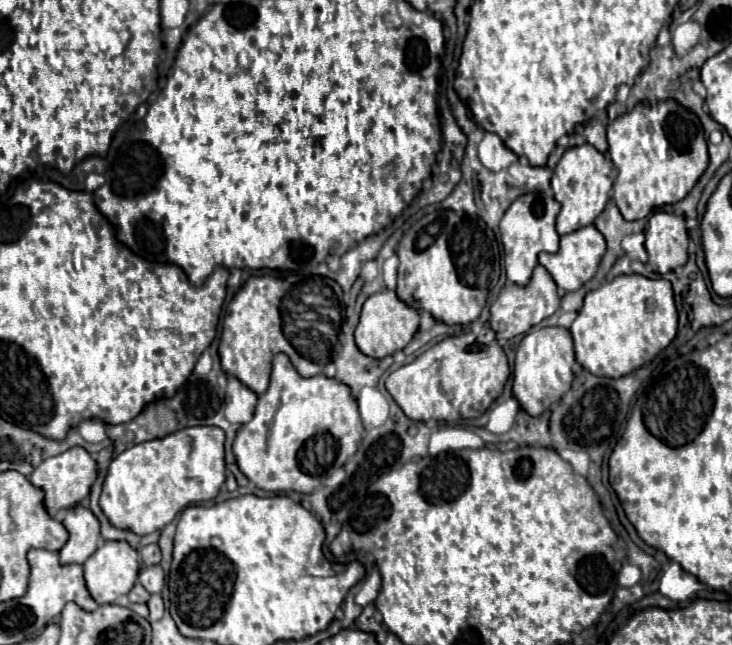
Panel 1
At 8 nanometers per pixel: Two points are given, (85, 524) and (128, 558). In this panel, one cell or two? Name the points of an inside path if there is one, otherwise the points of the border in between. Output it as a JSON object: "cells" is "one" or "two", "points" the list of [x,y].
{"cells":"two","points":[[82,564],[93,555],[98,546],[100,546],[100,542],[103,541]]}

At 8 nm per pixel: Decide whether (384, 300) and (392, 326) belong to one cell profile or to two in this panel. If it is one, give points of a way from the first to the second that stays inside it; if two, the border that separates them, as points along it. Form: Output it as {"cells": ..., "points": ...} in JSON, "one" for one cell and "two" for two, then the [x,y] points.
{"cells":"one","points":[[388,315]]}

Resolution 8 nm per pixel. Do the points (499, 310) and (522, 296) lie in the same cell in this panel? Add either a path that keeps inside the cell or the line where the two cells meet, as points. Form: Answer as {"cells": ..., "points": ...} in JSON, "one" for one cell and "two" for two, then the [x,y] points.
{"cells":"one","points":[[513,306]]}

